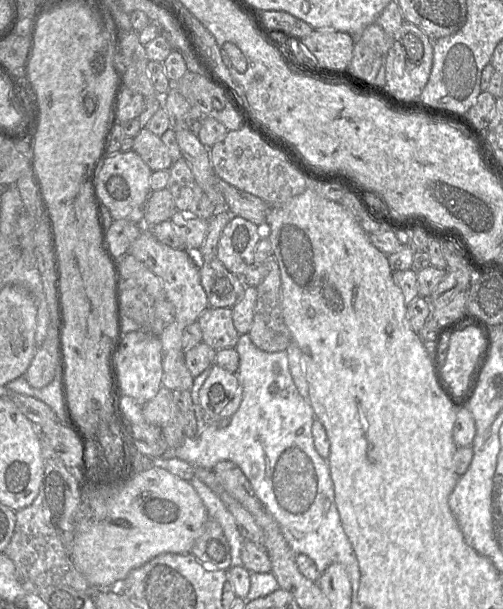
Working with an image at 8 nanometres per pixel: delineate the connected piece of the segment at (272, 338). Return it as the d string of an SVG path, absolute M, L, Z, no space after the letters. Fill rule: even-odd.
M273 256L262 264L267 264L268 275L256 287L257 301L248 335L263 351L283 351L287 349L291 335L282 315L279 268Z

